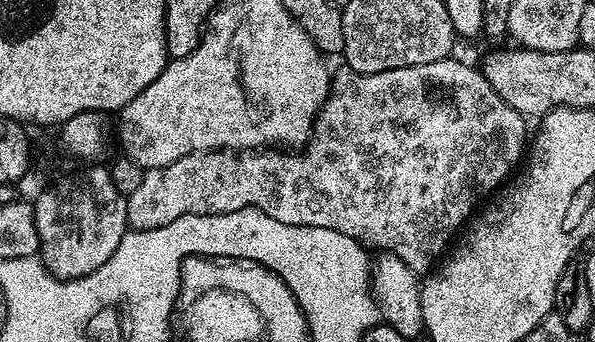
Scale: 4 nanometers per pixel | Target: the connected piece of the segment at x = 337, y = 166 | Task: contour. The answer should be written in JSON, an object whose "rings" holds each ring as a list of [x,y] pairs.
{"rings":[[[451,56],[444,60],[436,60],[432,64],[392,68],[388,72],[375,74],[358,74],[345,64],[339,65],[339,70],[335,69],[332,74],[330,95],[326,98],[321,112],[314,119],[314,129],[311,130],[310,141],[305,146],[297,152],[283,152],[278,148],[259,148],[253,152],[205,150],[203,154],[189,154],[167,166],[146,170],[140,180],[140,188],[136,188],[136,192],[132,192],[127,197],[127,227],[130,230],[151,230],[160,228],[164,224],[172,224],[172,220],[180,220],[180,216],[227,214],[236,212],[240,208],[255,206],[257,210],[263,210],[268,216],[272,216],[272,220],[280,220],[280,224],[332,228],[344,236],[355,238],[367,247],[375,246],[375,251],[395,254],[397,258],[404,260],[404,264],[408,264],[408,268],[412,268],[415,274],[425,275],[439,261],[438,253],[446,245],[449,247],[455,235],[467,225],[468,219],[479,209],[483,199],[493,195],[515,173],[514,165],[518,161],[518,165],[523,161],[524,151],[528,146],[527,119],[523,114],[516,112],[516,108],[512,108],[496,93],[477,65],[469,66],[468,63],[457,62],[456,59],[457,57]]]}

